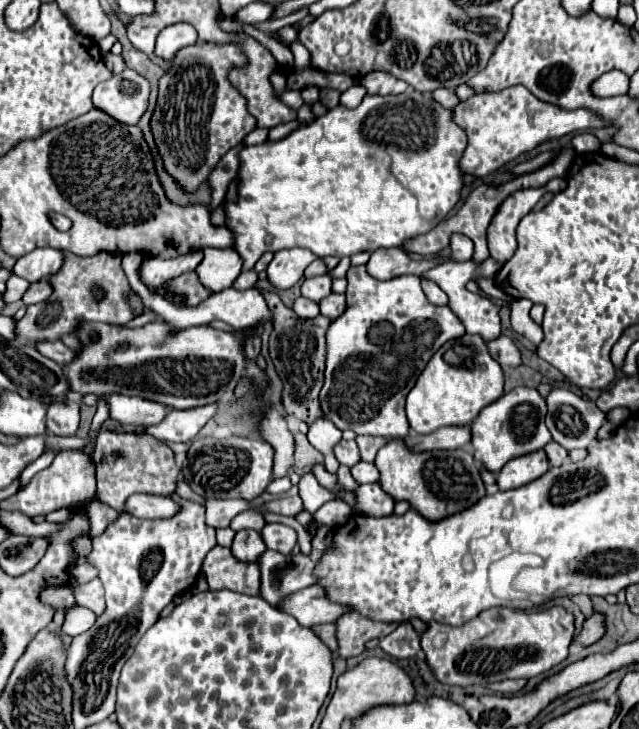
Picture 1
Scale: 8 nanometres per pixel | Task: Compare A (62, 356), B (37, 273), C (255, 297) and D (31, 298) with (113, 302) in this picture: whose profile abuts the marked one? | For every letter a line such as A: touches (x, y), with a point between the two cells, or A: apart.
A: touches (47, 341)
B: touches (61, 267)
C: touches (124, 272)
D: touches (48, 298)

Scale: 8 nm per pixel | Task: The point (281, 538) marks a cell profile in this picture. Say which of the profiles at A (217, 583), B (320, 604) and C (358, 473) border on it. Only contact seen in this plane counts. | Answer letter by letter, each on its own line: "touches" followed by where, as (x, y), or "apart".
A: apart
B: apart
C: apart

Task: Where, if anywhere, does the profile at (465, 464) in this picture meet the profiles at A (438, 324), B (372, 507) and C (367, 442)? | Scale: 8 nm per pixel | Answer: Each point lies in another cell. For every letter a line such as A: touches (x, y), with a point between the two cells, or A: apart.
A: touches (395, 438)
B: touches (386, 491)
C: touches (378, 450)

